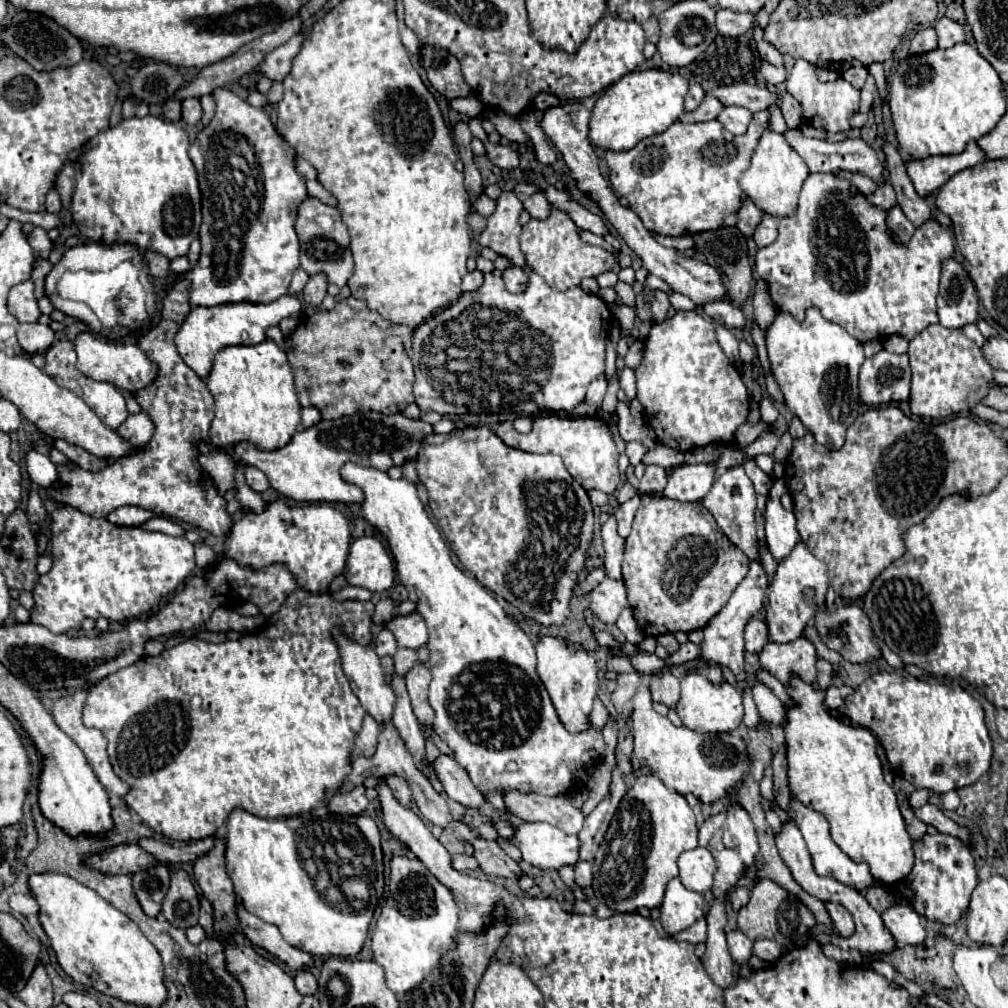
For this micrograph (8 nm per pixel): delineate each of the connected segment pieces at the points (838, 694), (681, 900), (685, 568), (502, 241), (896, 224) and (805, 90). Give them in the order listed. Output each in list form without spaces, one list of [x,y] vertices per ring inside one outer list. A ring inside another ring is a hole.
[[[831,685],[831,687],[825,691],[825,705],[827,705],[829,709],[841,709],[841,707],[845,705],[845,697],[851,695],[851,693],[853,693],[853,689],[847,687],[847,685],[841,685],[841,687]]]
[[[675,877],[665,887],[659,911],[663,929],[673,935],[691,927],[697,919],[705,915],[705,899],[701,893],[685,889],[679,877]]]
[[[643,495],[627,537],[623,581],[635,621],[643,635],[689,633],[703,629],[717,615],[749,571],[749,557],[741,553],[717,527],[703,503],[681,503],[665,495]],[[657,583],[663,599],[657,601]]]
[[[503,191],[495,201],[497,207],[489,217],[487,229],[481,233],[479,243],[491,247],[495,253],[509,257],[517,267],[529,269],[525,265],[523,253],[519,251],[519,233],[521,225],[517,223],[523,203],[515,197],[513,191]]]
[[[899,205],[891,207],[887,211],[887,229],[889,229],[889,235],[891,239],[897,243],[897,245],[907,245],[915,233],[915,227],[913,223],[905,217],[905,213],[901,211]]]
[[[797,59],[791,75],[787,77],[787,91],[799,101],[803,109],[803,117],[811,121],[813,127],[821,127],[827,133],[837,133],[843,129],[851,129],[849,119],[851,115],[859,113],[859,91],[847,83],[841,75],[835,81],[821,83],[815,75],[815,65],[807,63],[805,59]]]

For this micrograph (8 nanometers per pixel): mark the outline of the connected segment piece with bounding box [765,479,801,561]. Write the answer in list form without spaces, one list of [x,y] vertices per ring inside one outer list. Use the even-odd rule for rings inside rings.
[[[775,481],[769,493],[767,511],[765,511],[765,535],[767,535],[767,547],[775,561],[783,561],[791,549],[801,541],[801,535],[797,531],[797,519],[793,511],[785,511],[781,507],[779,497],[785,493],[783,481]]]

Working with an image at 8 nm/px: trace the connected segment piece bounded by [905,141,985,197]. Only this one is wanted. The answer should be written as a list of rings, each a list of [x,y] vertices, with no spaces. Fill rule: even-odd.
[[[971,141],[965,147],[965,151],[959,155],[941,155],[941,157],[927,157],[919,161],[907,161],[905,169],[917,193],[925,197],[937,191],[941,185],[945,185],[955,173],[969,169],[981,161],[985,161],[985,153],[979,149],[975,141]]]

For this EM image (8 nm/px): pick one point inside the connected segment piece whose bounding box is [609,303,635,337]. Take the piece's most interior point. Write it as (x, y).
(626, 315)

